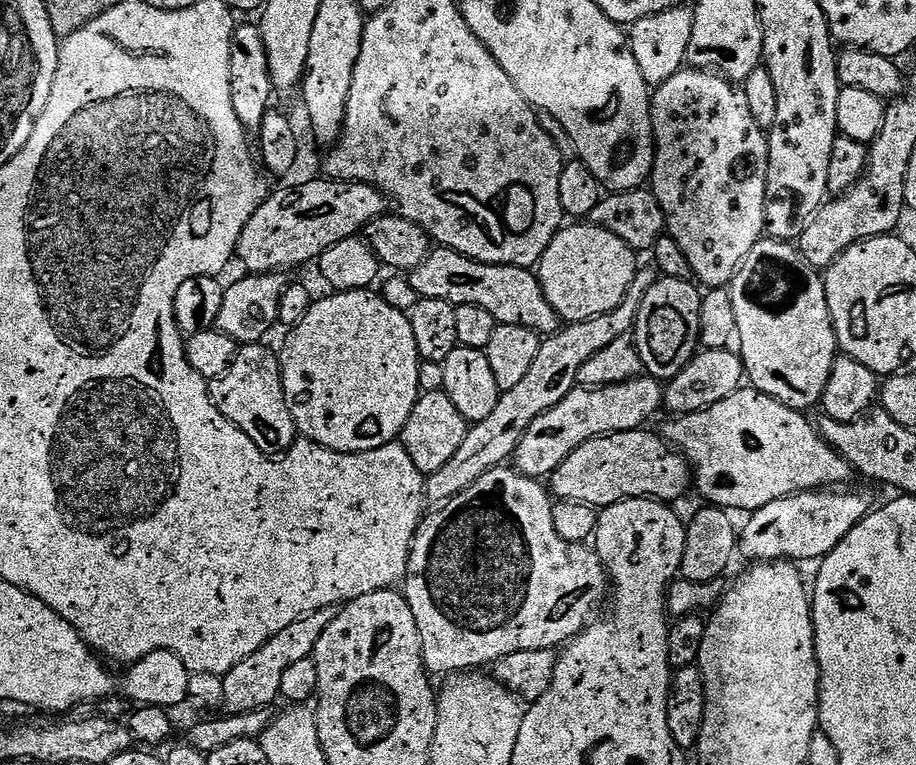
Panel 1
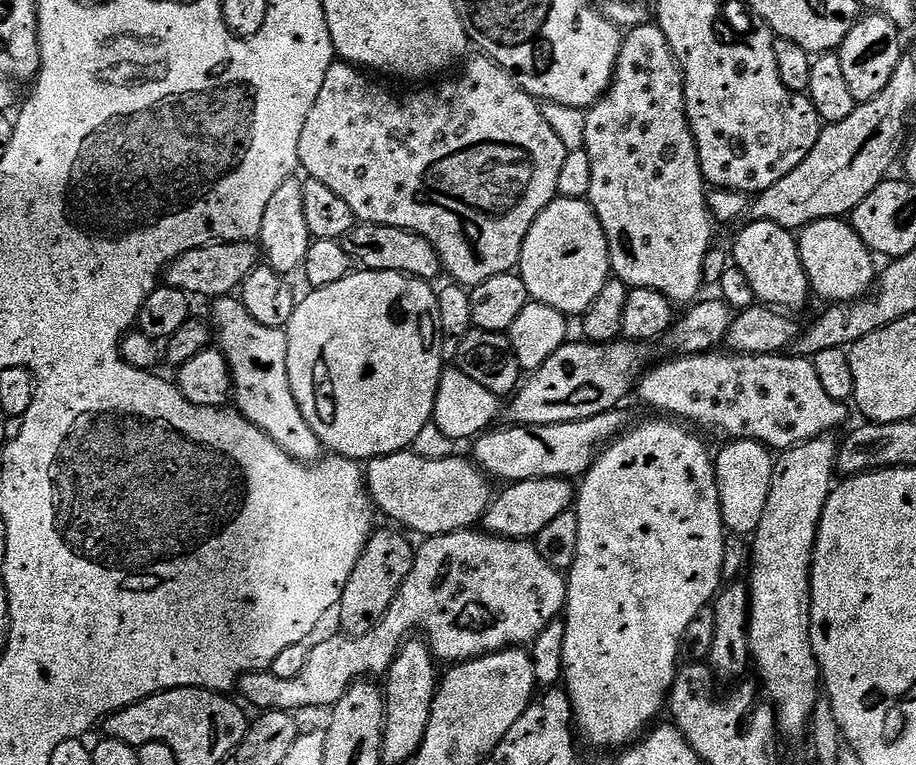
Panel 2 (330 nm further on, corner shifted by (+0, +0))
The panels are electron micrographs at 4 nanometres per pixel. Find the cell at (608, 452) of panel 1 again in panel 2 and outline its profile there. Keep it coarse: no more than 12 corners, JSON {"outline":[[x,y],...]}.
{"outline":[[518,480],[483,531],[531,541],[574,504],[567,480]]}

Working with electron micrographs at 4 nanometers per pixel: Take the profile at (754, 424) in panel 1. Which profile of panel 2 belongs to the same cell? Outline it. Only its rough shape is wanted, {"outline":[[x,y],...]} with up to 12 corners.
{"outline":[[623,411],[497,427],[471,459],[493,481],[583,477]]}

